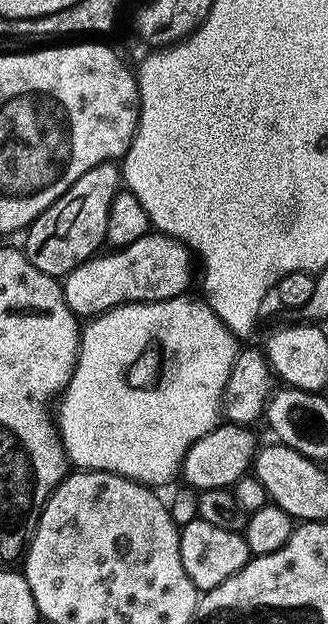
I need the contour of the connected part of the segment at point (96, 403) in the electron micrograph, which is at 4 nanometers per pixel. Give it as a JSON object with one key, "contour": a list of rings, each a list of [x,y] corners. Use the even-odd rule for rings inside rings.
{"contour":[[[180,296],[164,302],[128,302],[125,306],[114,306],[107,313],[90,319],[82,327],[75,371],[57,402],[57,429],[68,463],[81,470],[104,470],[110,474],[120,474],[123,478],[131,478],[144,486],[160,488],[159,486],[165,485],[166,482],[173,481],[175,476],[177,478],[190,446],[220,424],[223,393],[227,387],[229,372],[233,368],[233,360],[241,346],[230,328],[215,315],[213,308],[208,306],[202,297],[191,297]]]}

